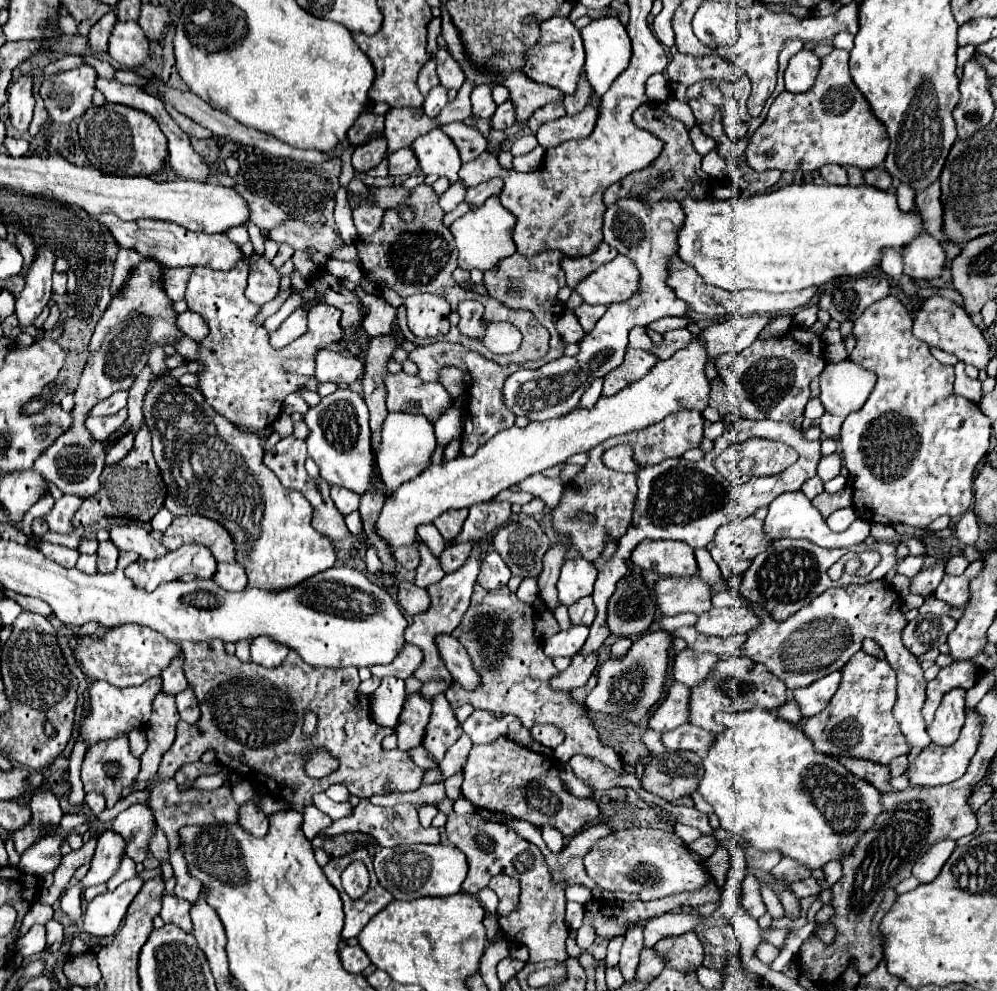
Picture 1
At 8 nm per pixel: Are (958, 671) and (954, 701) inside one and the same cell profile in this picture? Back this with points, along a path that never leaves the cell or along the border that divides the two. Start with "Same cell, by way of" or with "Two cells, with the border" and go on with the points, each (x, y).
Two cells, with the border (928, 725), (933, 721), (934, 713), (947, 692), (958, 687), (964, 688), (966, 691)

